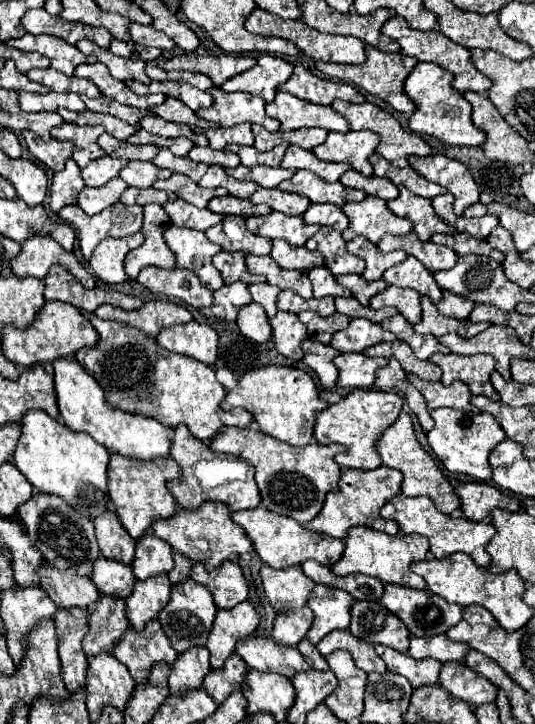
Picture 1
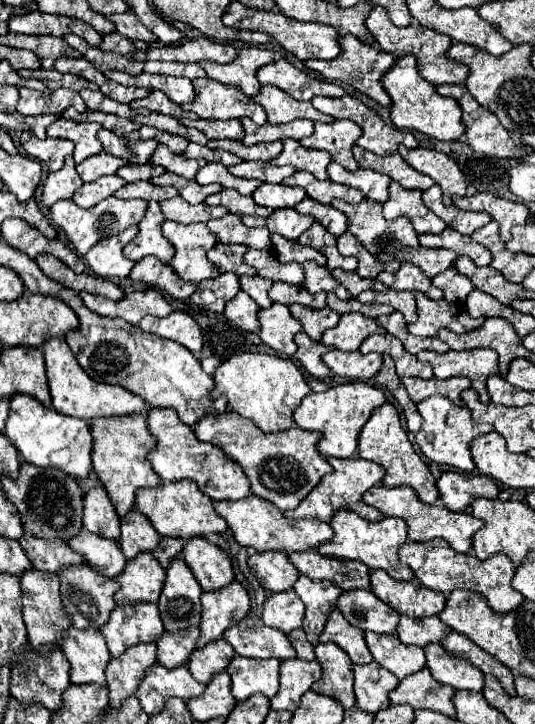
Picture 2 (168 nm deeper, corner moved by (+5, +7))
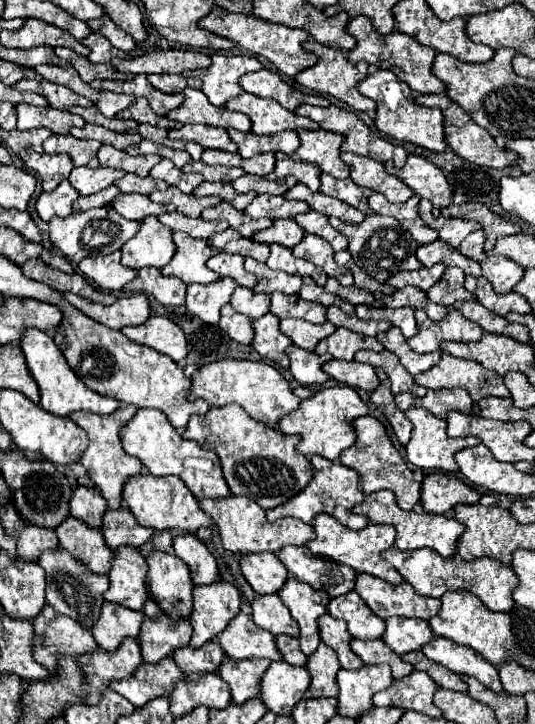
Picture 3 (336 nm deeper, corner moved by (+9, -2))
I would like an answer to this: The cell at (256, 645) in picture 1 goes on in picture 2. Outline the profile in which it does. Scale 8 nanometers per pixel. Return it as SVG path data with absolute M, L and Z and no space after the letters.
M255 614L245 616L239 624L231 626L223 636L235 648L235 652L245 658L297 658L287 634L265 626L263 620Z

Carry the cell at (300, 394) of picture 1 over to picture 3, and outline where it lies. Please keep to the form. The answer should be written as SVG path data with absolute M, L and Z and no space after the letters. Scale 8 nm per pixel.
M223 359L223 361L207 363L191 375L189 397L205 399L213 407L237 403L247 411L249 417L265 423L267 427L275 427L283 415L295 411L299 405L299 397L293 395L289 383L279 375L275 367L271 367L265 361Z

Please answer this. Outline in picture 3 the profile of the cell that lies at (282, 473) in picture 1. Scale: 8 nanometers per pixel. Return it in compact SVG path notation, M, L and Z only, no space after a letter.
M235 403L211 407L205 415L193 415L183 431L183 439L193 439L203 449L215 451L219 455L219 463L229 491L233 495L251 497L263 509L273 509L289 501L313 477L309 459L295 451L299 437L265 427L263 423L251 419L243 411L243 407Z

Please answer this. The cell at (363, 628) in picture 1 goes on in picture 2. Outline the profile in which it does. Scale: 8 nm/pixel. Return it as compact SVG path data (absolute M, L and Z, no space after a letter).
M371 590L343 592L337 608L359 630L371 630L377 634L393 634L399 624L399 612L383 604Z

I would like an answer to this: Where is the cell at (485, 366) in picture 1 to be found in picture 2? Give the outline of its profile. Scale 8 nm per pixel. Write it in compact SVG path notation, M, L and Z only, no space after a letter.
M423 350L417 354L419 360L433 366L433 374L441 380L451 376L467 376L471 388L477 390L481 402L489 402L485 382L491 374L497 374L497 354L491 350L449 350L445 354Z

